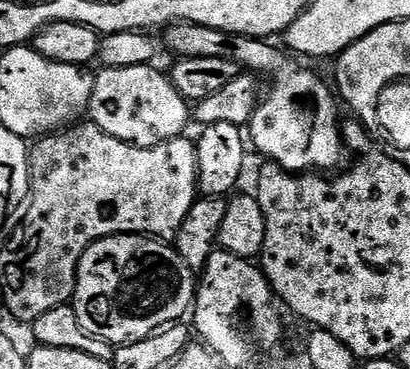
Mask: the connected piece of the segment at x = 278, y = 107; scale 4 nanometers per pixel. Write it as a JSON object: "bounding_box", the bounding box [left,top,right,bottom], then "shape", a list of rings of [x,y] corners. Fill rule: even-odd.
{"bounding_box":[163,24,346,174],"shape":[[[169,24],[163,36],[169,50],[177,52],[177,57],[226,58],[241,69],[261,77],[276,76],[276,85],[269,92],[267,89],[266,99],[257,104],[252,121],[246,126],[251,147],[253,144],[265,156],[265,161],[297,174],[341,167],[340,159],[346,153],[346,145],[342,135],[340,112],[336,109],[338,100],[329,81],[327,84],[318,73],[303,68],[299,59],[293,58],[287,51],[279,52],[272,45],[275,43],[264,38],[235,36],[229,32],[193,24]]]}

